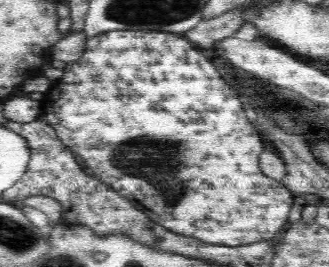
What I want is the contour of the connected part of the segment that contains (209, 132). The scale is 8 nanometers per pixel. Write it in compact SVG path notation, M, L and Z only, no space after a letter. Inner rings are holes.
M105 32L92 38L86 39L84 54L80 60L67 63L63 68L62 79L53 83L50 94L45 94L45 101L42 103L43 115L41 120L48 122L54 127L59 140L74 154L78 154L92 176L98 176L108 189L116 190L124 198L128 198L135 206L142 206L152 216L152 222L164 226L170 232L192 236L208 244L226 244L226 246L242 246L252 242L273 241L274 236L284 228L286 220L292 210L295 196L283 185L282 181L275 178L268 178L259 165L260 154L264 152L266 143L258 134L257 129L242 110L242 102L236 96L236 92L222 80L218 68L186 38L181 35L169 32ZM72 112L84 112L84 116L74 116ZM88 112L96 112L96 116L88 116Z

